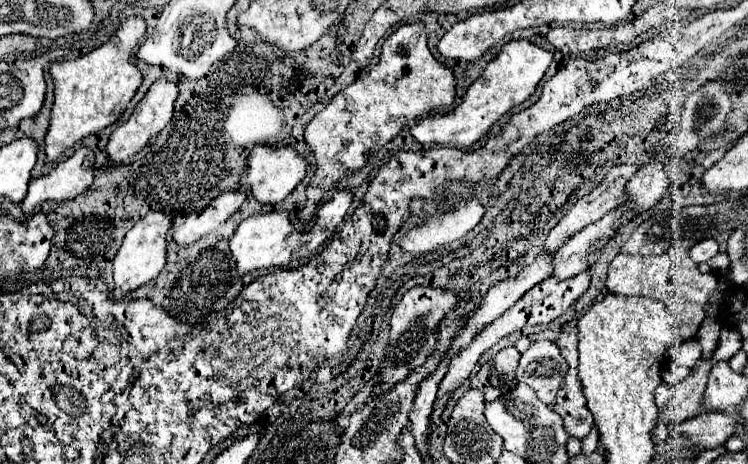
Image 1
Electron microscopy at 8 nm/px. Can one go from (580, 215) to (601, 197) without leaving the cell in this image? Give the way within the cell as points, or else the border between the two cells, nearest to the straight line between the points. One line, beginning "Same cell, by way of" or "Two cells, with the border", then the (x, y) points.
Same cell, by way of (591, 209)

